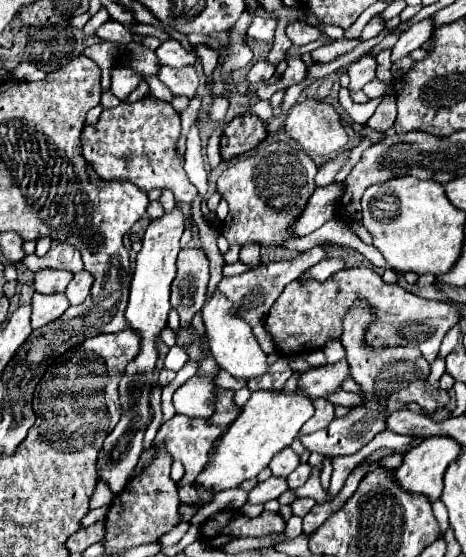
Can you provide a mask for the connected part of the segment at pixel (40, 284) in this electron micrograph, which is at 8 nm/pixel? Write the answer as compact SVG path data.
M42 269L36 273L34 287L38 293L52 295L52 293L64 293L68 283L72 281L74 273L70 271L60 271L60 269Z

